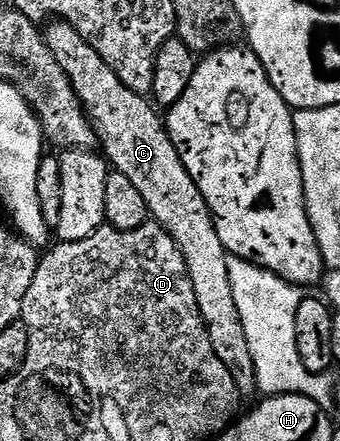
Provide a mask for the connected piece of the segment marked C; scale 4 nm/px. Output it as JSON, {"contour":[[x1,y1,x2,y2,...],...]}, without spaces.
{"contour":[[53,20,44,27,45,43,51,48,51,56,63,68,67,80,71,80,74,92,85,106,93,124,93,131,97,134,97,140,103,149,104,157,110,167,116,173,127,176,135,188,139,188,143,200,147,200,147,208,152,221,162,226,175,240,175,244,183,252,183,258,187,260,187,270,191,276,191,284,195,284,195,300,199,300,199,312,203,316,203,324,207,324,207,336,211,336,211,344,215,344,215,356,223,360,227,372,231,372,231,380,235,380,237,390,242,396,258,393,257,377,255,376,255,360,251,360,251,348,247,345,247,331,243,329,243,320,239,316,239,307,235,305,235,291,231,289,231,275,227,273,227,260,231,256,226,250,223,240,219,240,219,232,215,228,213,214,207,208,207,200,203,200,203,192,191,180,191,172,183,164,175,144,171,140,169,130,165,127,165,118,159,113,158,107,146,95,139,92,131,92,115,72,111,72,111,64,79,36,79,32,69,22]]}

